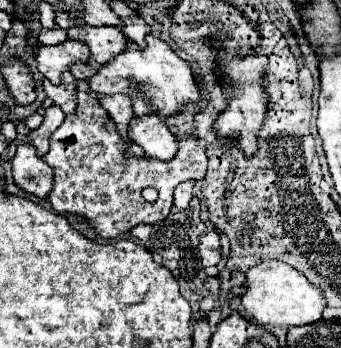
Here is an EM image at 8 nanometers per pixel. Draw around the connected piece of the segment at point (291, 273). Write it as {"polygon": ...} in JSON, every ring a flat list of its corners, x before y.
{"polygon":[[263,260,245,274,245,294,241,302,247,310,247,316,259,326,303,326,321,320,325,308,325,298,321,290,315,288,303,274,293,270,281,260]]}

